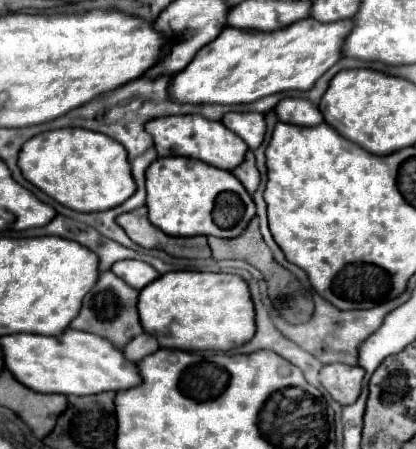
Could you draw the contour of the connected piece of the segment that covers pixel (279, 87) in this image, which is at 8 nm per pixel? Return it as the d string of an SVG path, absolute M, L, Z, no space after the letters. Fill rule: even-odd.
M310 18L294 22L294 26L278 30L278 34L266 34L266 38L262 38L262 34L238 34L238 30L222 30L216 40L196 52L194 60L184 70L170 78L168 98L178 104L250 104L264 96L286 90L310 90L314 82L340 60L340 48L350 30L352 20L322 24Z

